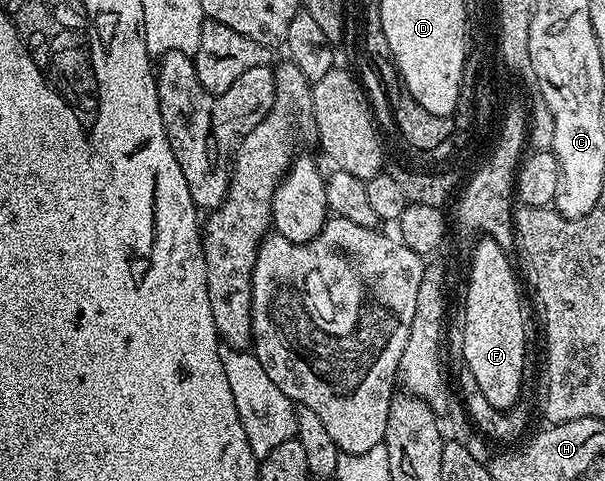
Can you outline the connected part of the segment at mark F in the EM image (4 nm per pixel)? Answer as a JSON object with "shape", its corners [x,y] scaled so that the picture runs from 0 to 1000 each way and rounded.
{"shape":[[[812,489],[793,491],[783,503],[779,565],[769,586],[772,620],[765,626],[764,757],[782,780],[782,788],[788,788],[788,805],[795,805],[795,821],[802,821],[802,830],[808,830],[815,846],[840,850],[860,840],[861,834],[858,815],[864,809],[864,757],[871,751],[871,676],[864,669],[864,626],[858,620],[861,584],[855,574],[855,559],[846,536],[843,543],[830,516],[833,518],[833,511]]]}

